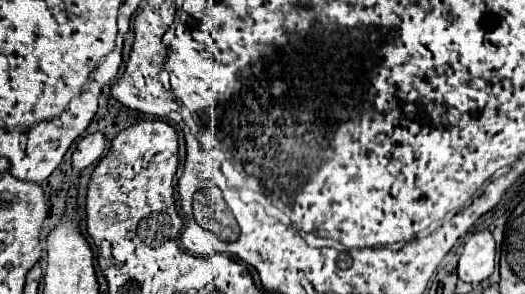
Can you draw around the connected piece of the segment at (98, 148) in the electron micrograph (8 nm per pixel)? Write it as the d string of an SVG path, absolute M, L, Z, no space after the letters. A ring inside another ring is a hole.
M92 133L92 135L86 135L76 151L72 153L72 169L86 169L90 167L92 163L96 163L102 155L102 151L106 149L106 137L104 133Z

